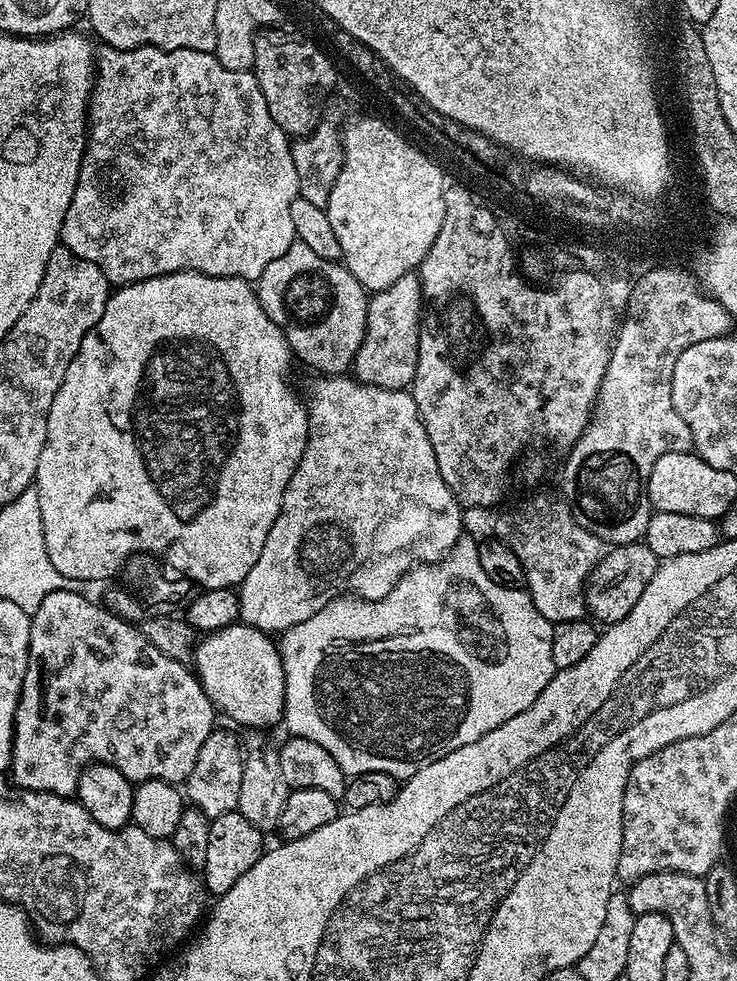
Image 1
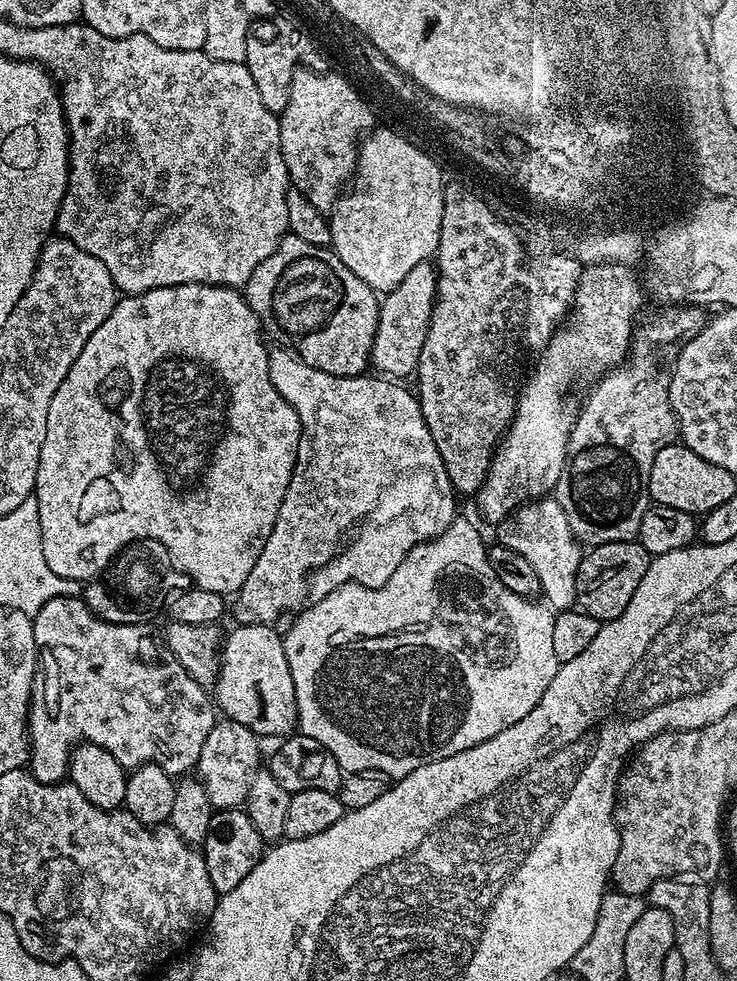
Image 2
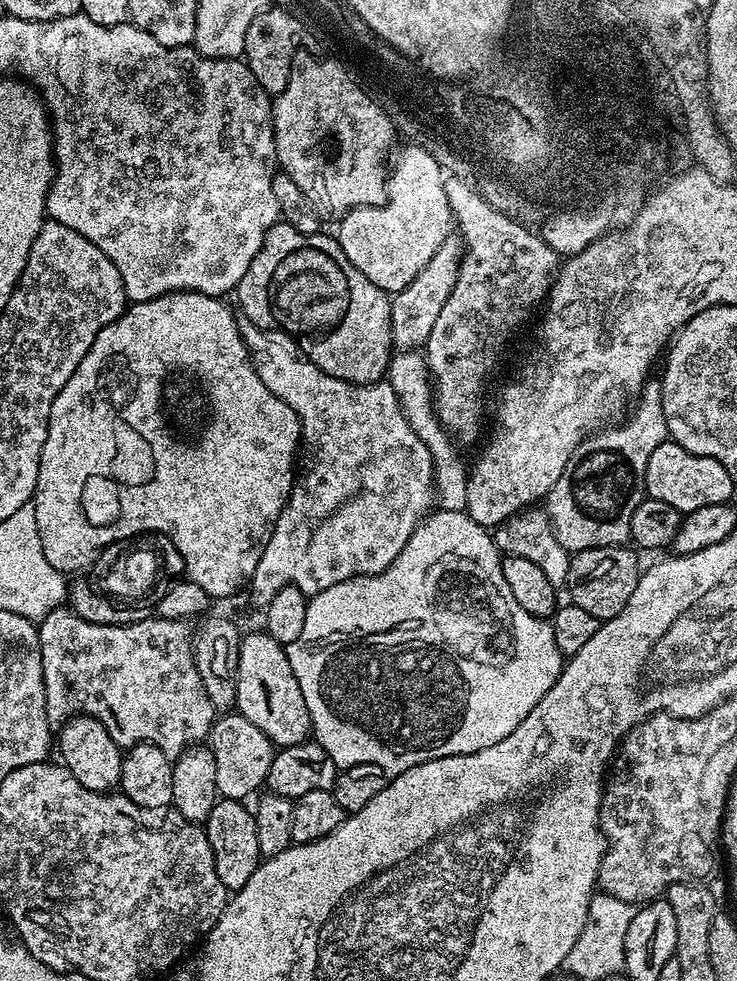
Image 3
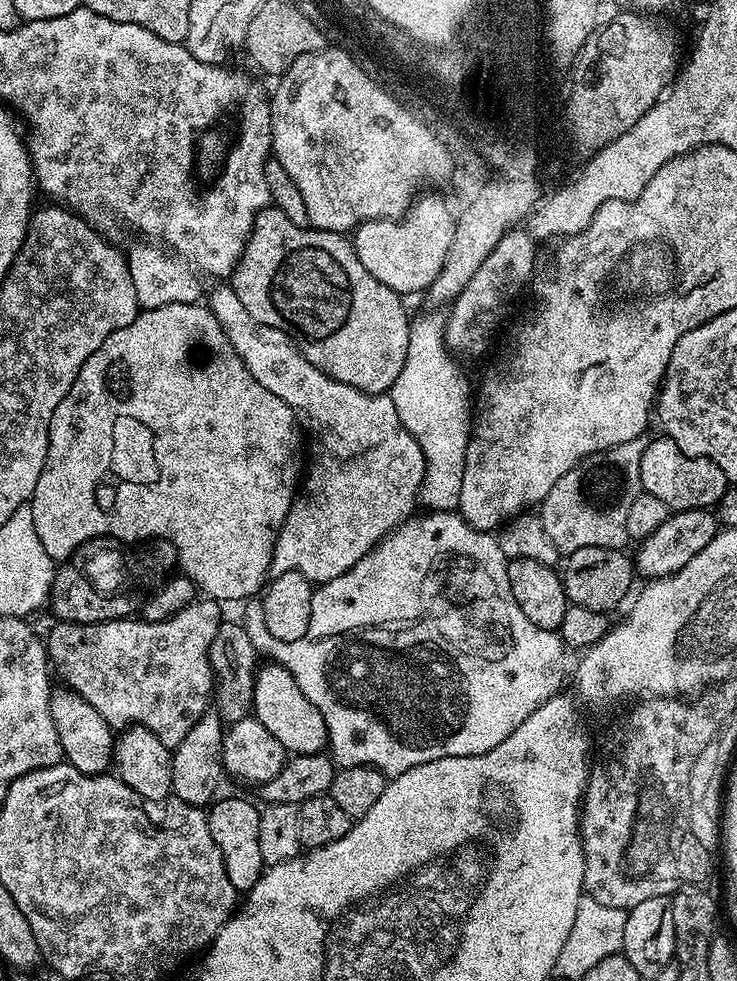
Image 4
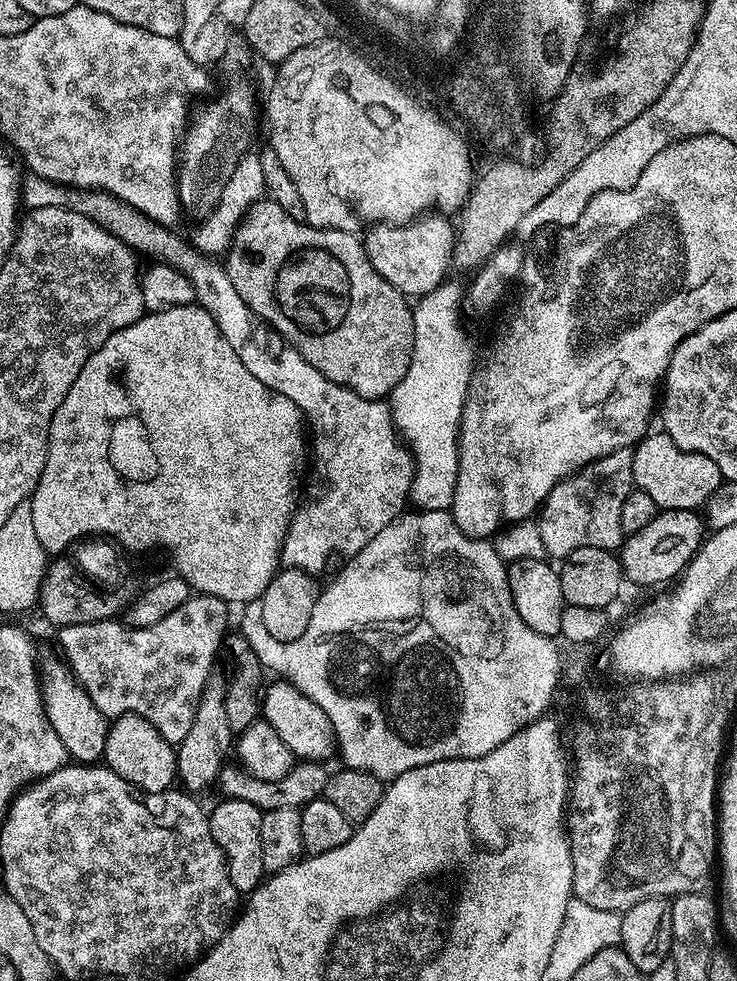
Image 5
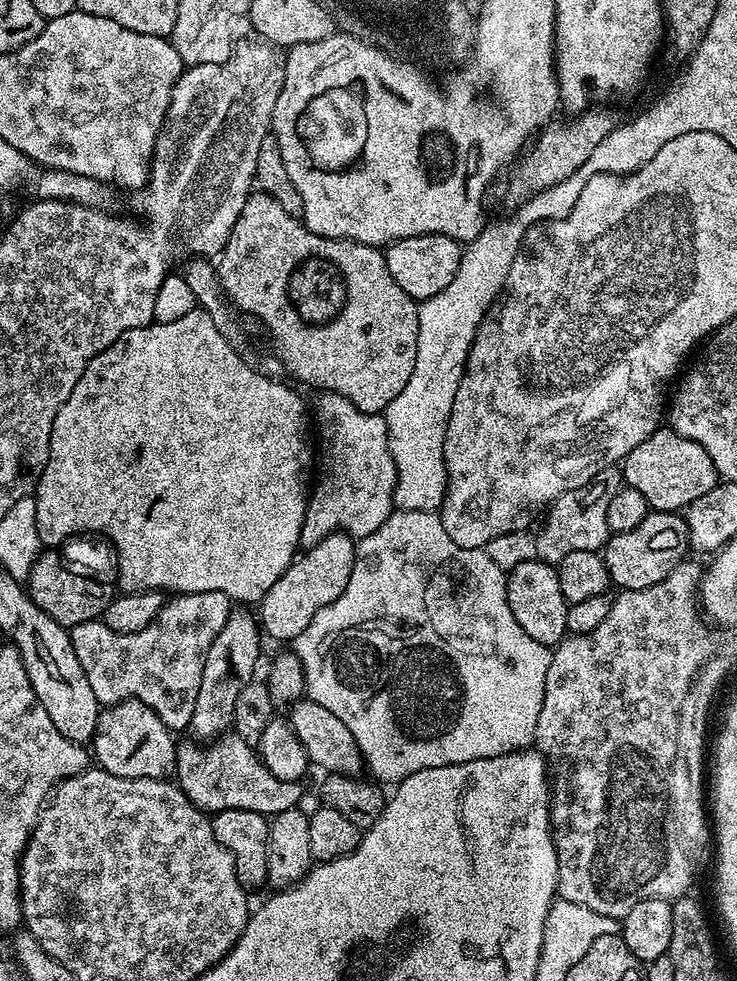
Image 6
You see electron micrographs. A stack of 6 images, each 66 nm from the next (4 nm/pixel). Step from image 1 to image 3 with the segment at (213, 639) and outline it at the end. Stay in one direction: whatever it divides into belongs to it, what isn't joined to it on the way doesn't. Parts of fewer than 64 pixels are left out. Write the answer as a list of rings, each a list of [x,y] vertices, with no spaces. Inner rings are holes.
[[[264,630],[249,636],[247,633],[240,641],[235,711],[244,716],[246,722],[254,722],[254,726],[281,749],[303,744],[312,736],[310,710],[306,710],[306,698],[302,698],[298,678],[294,678],[294,670],[290,670],[285,645],[279,644]]]

